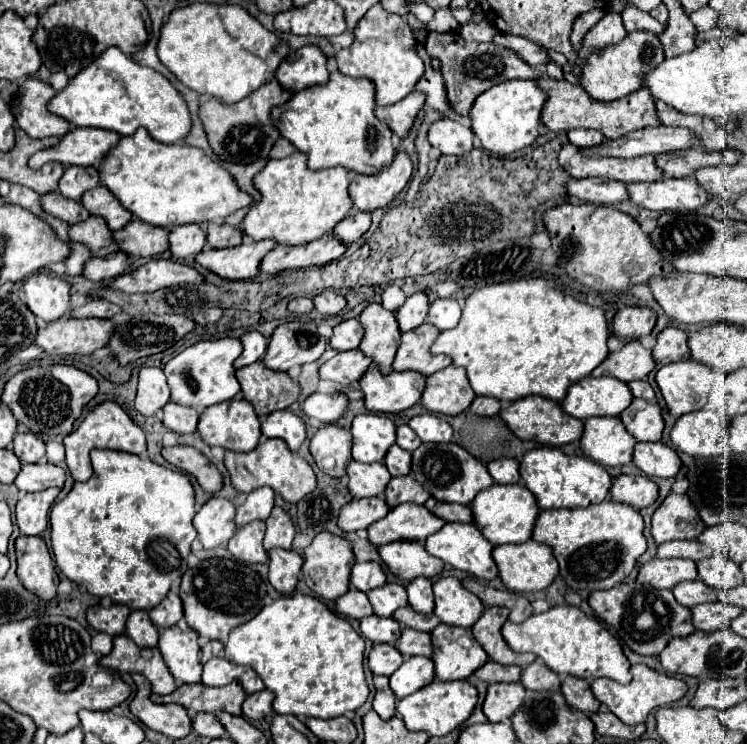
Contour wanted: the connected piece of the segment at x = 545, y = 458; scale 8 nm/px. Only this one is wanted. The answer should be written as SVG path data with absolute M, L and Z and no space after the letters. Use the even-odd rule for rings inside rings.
M536 448L524 454L522 462L520 462L520 476L524 486L536 496L538 500L538 508L546 510L546 508L586 508L590 504L598 504L608 496L610 490L610 476L608 472L588 460L588 458L580 458L580 456L568 456L558 448Z

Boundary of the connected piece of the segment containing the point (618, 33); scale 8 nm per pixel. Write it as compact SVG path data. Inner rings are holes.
M612 12L606 14L596 26L592 26L588 30L588 34L582 40L582 48L580 48L580 62L584 64L586 58L590 56L590 52L600 50L602 46L606 48L608 42L622 42L626 38L626 28L622 24L622 16Z

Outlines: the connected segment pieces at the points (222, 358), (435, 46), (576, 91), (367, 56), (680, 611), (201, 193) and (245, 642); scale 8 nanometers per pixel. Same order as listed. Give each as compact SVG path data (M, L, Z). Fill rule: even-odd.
M220 338L220 340L200 340L182 350L180 354L176 354L164 366L164 374L172 392L170 400L180 406L192 406L200 412L212 404L234 398L240 392L240 384L236 380L232 362L240 356L240 352L242 344L238 338Z
M430 32L426 38L426 52L430 56L440 58L442 78L446 82L450 106L460 116L468 116L474 100L498 82L506 82L512 78L540 78L540 76L544 76L544 74L536 72L530 64L526 64L514 50L498 46L494 42L490 42L490 44L464 42L464 38L458 32L446 32L446 34Z
M540 78L538 84L542 84L542 88L546 88L546 92L550 92L550 100L548 100L546 108L542 110L542 122L552 132L568 132L574 128L594 128L594 130L600 130L608 140L616 140L620 136L626 136L628 132L636 132L636 130L650 128L650 126L660 126L654 98L650 96L650 90L646 86L620 100L598 102L586 90L582 90L580 86L574 86L566 80L558 82L558 80L550 80L550 78Z
M374 4L354 28L352 46L342 48L336 54L336 64L338 64L338 70L346 76L364 76L374 80L376 104L388 106L408 96L424 74L424 62L418 56L416 46L418 42L414 38L410 24L402 16L386 12L382 4Z
M622 582L610 590L592 592L588 604L602 622L618 628L620 638L626 642L630 650L644 656L658 656L666 648L670 638L686 636L694 632L690 610L674 600L672 590L656 590L648 584Z
M140 128L134 136L124 136L118 146L114 146L106 158L104 164L98 168L102 176L102 184L110 188L110 192L122 202L126 210L130 210L136 218L154 224L154 226L180 226L180 224L192 224L192 222L210 222L214 218L224 218L234 214L236 210L250 206L254 198L240 190L236 186L234 176L224 170L218 162L214 162L210 156L204 154L202 148L188 146L188 144L158 144L150 136L146 128Z
M290 594L290 596L282 596L278 600L274 600L270 606L264 606L252 620L248 620L246 624L234 628L228 636L228 642L224 646L224 658L230 660L230 662L236 662L236 664L246 664L250 668L256 670L256 674L262 678L264 686L268 690L272 690L276 696L274 696L274 702L272 702L272 708L276 714L292 714L292 716L316 716L316 718L336 718L336 716L342 716L350 710L358 710L368 694L370 694L370 688L364 680L364 668L362 668L362 660L364 660L364 638L350 626L350 622L346 618L340 618L336 614L332 614L318 598L314 596L304 596L304 594Z

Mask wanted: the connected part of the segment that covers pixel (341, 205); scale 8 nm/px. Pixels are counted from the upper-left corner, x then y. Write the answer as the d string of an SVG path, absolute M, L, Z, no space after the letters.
M294 152L282 160L268 160L264 170L256 174L254 184L262 192L262 200L248 210L242 224L242 230L252 240L274 238L278 244L308 244L332 232L354 208L348 192L350 170L342 166L310 170L302 152Z

